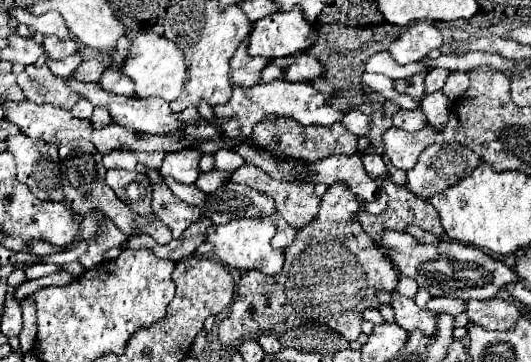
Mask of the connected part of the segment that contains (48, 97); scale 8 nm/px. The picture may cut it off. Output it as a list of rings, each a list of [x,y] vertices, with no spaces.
[[[43,64],[41,68],[25,66],[21,74],[17,74],[17,84],[23,90],[25,98],[37,104],[51,104],[57,108],[71,108],[81,96],[71,92],[63,78],[57,78],[51,74],[49,66]]]

